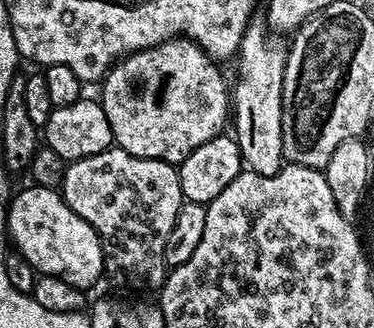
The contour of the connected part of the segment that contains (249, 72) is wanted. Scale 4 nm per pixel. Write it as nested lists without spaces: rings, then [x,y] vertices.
[[[255,19],[248,24],[245,35],[239,44],[239,51],[237,54],[237,62],[239,61],[239,78],[236,79],[235,85],[233,81],[233,125],[235,121],[233,136],[236,143],[239,144],[244,166],[246,166],[250,172],[256,173],[257,175],[277,175],[277,171],[282,169],[285,164],[285,158],[283,156],[283,136],[281,135],[281,115],[283,114],[283,80],[285,79],[285,67],[287,66],[287,49],[285,48],[284,42],[282,45],[282,43],[279,42],[282,40],[280,40],[262,20],[259,21]]]

